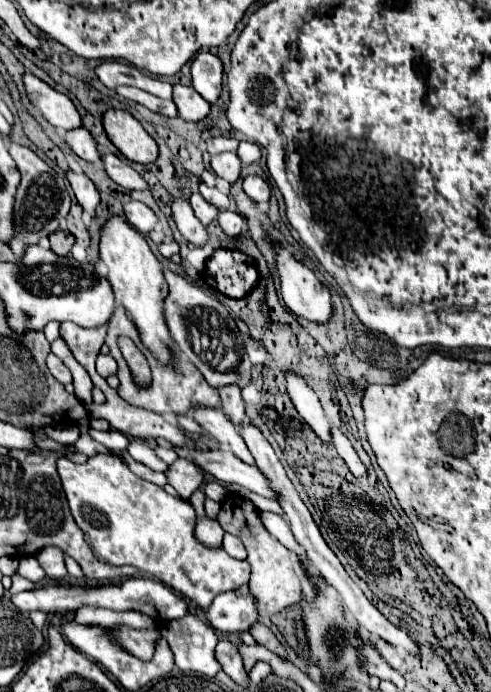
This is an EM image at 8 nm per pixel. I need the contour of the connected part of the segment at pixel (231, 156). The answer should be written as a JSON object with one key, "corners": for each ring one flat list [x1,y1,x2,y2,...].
{"corners":[[220,153,220,155,212,157,212,169,218,177,226,179,228,183,234,183,240,179,242,161,236,153]]}

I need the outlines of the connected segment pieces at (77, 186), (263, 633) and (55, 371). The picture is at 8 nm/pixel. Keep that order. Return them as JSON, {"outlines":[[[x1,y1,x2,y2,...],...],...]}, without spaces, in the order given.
{"outlines":[[[68,169,68,171,66,171,66,177,68,177,68,181,70,181,70,185,72,185,74,193,76,193,78,203,84,207,84,211,86,211,90,217,94,217,94,215,96,215,96,207,98,207,98,203,100,203,100,195,98,195,96,185,94,185,94,183,88,179,88,175,82,173,82,171,72,171,72,169]],[[254,623,252,629,250,629,250,633,252,633,254,639,256,639,260,645,264,645,264,647,284,647,284,645,274,637,274,633,272,633,266,625,262,625,262,623]],[[50,353,48,355,48,369,50,369,50,373,62,383,62,385,66,385,66,383,72,383,72,377,70,377,70,371,68,371,68,367,54,355,54,353]]]}

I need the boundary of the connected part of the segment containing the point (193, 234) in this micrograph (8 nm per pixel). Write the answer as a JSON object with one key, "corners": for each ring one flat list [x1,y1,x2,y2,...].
{"corners":[[174,199,172,217,174,217,174,221,178,225,178,231,182,233,184,239,188,239,194,245,206,245,208,243,208,231,200,223,200,219,196,219,196,215,194,215,188,201]]}

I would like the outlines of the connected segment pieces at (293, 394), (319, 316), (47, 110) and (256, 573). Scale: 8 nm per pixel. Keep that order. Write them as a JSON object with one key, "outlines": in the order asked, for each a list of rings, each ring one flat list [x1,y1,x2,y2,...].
{"outlines":[[[294,371,284,373,284,377,286,377,286,391,288,391,296,411,300,413,300,417,312,427,312,431,322,441,330,441,330,427,332,425,324,417,324,411,322,411,322,405,318,401,318,395]],[[278,249,278,269,286,307,308,321,328,323,332,319,330,287,320,283,314,271,296,261,286,249]],[[32,73,24,75,24,85,30,101,58,131,66,133,82,125,82,115,78,113,74,101,68,95,52,89,48,83]],[[230,495,222,503,222,511,218,515,218,523,224,527,224,531,240,537,242,543,246,545,248,563,252,565,250,591,252,591,252,595,256,595,256,601,258,601,258,607,260,607,262,615,272,615,272,613,282,611,288,605,300,603,300,599,302,599,302,583,300,583,292,553,276,537,272,537,264,529,262,521,260,521,260,517,256,513,256,507,252,503,244,501,242,497]]]}

